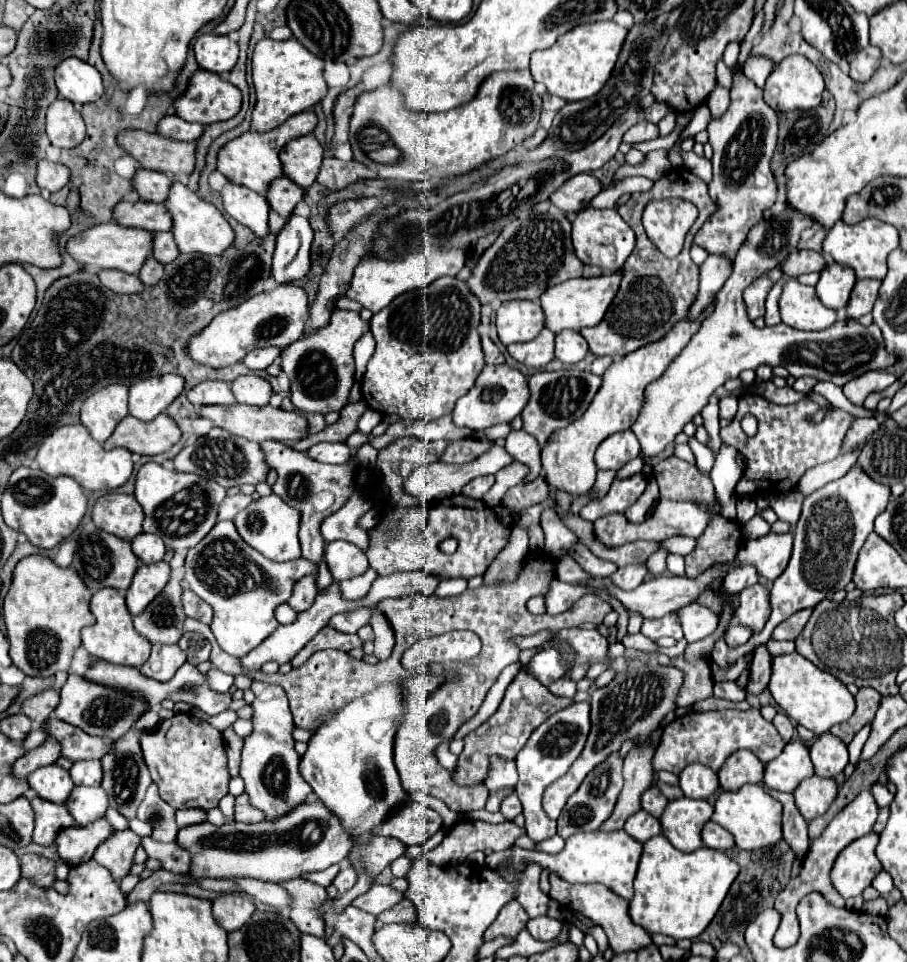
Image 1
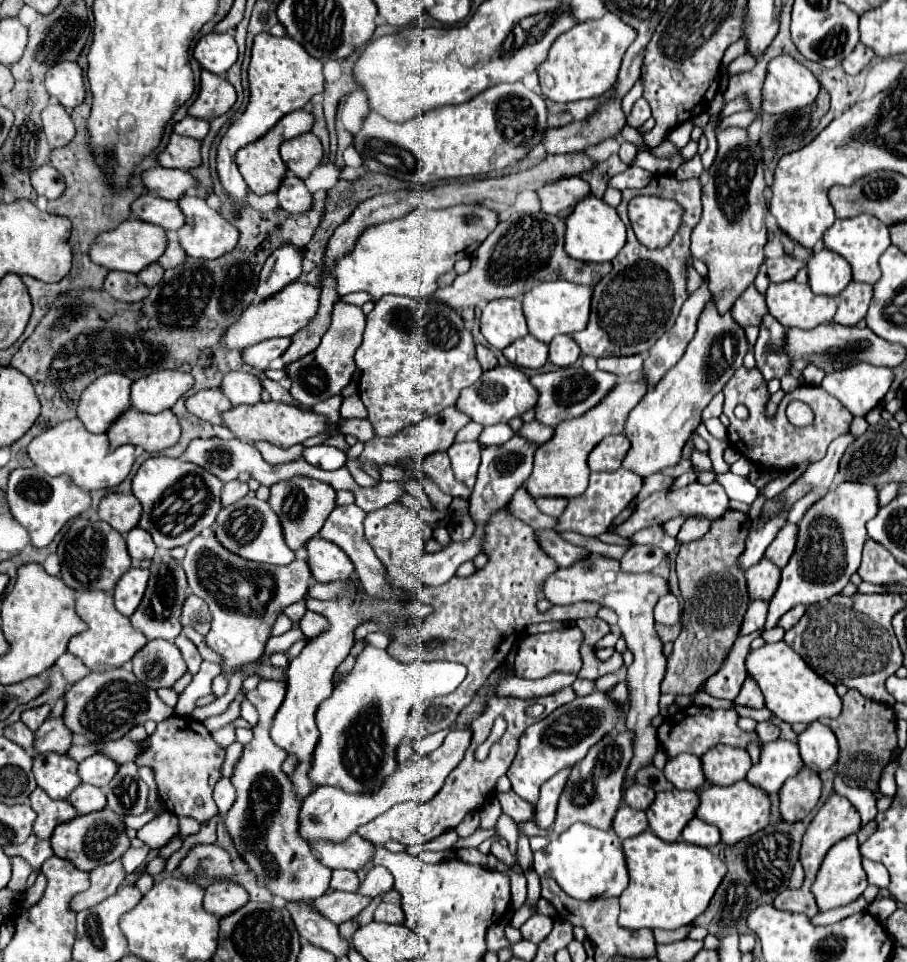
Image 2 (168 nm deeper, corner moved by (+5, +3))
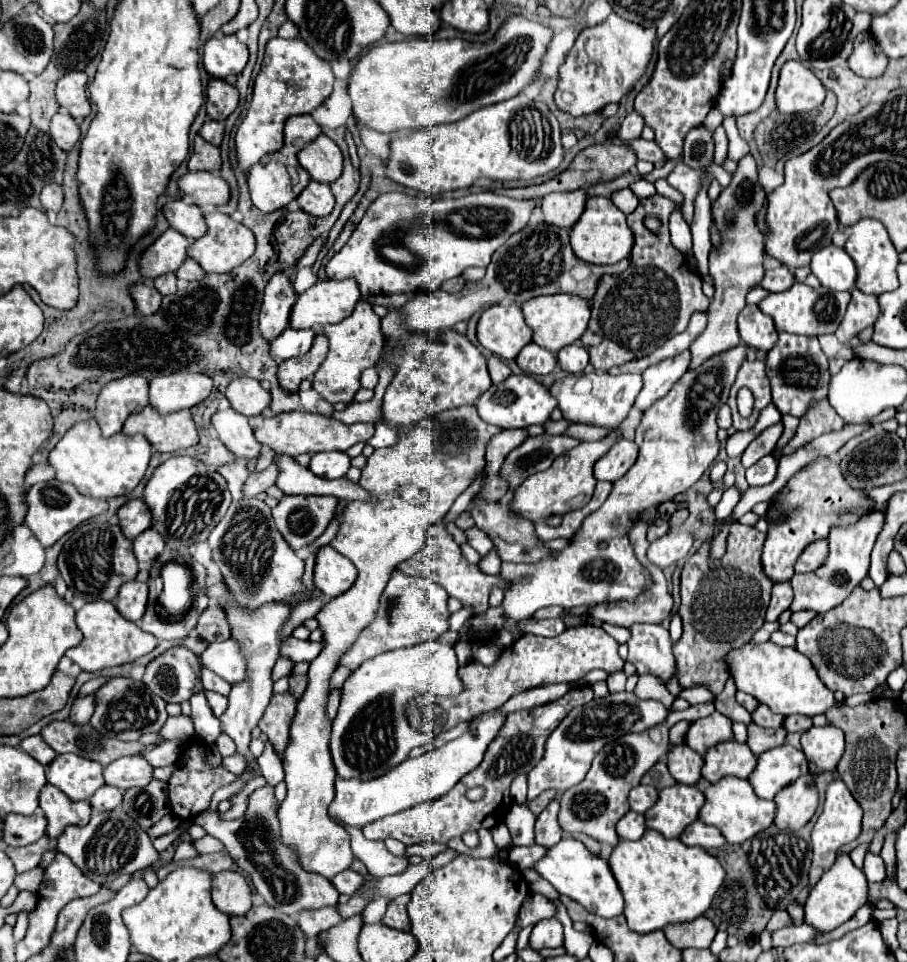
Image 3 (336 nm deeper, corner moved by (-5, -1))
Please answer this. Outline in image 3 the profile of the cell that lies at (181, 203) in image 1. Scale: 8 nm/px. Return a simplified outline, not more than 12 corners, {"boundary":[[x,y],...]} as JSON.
{"boundary":[[206,215],[208,233],[190,245],[206,273],[230,273],[254,255],[248,227]]}

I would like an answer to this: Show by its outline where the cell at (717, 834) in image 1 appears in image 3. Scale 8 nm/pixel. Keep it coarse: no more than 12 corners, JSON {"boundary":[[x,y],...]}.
{"boundary":[[698,819],[682,831],[684,845],[716,849],[726,843],[716,827]]}

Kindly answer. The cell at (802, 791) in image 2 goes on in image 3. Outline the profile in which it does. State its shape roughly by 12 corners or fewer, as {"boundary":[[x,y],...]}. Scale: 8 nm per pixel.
{"boundary":[[812,775],[778,791],[776,827],[804,827],[818,807]]}

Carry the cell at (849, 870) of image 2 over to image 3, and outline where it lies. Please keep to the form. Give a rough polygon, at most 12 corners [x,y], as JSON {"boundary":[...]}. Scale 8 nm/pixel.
{"boundary":[[850,855],[812,887],[804,923],[818,935],[866,903],[868,881]]}

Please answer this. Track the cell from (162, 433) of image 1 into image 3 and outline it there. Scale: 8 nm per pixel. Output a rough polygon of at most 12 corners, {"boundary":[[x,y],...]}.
{"boundary":[[148,405],[122,433],[142,433],[160,453],[198,443],[190,409],[162,415]]}

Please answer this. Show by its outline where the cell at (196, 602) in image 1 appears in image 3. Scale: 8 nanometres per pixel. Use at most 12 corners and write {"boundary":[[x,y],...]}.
{"boundary":[[210,605],[196,631],[206,641],[230,639],[226,611]]}

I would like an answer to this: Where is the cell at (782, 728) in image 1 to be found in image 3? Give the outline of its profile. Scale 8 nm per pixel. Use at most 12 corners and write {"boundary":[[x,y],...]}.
{"boundary":[[748,723],[746,745],[760,753],[782,745],[784,729],[762,729]]}

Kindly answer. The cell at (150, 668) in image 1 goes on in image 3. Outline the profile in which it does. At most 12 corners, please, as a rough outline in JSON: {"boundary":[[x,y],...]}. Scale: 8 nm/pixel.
{"boundary":[[172,647],[148,663],[144,685],[166,703],[202,691],[200,659]]}

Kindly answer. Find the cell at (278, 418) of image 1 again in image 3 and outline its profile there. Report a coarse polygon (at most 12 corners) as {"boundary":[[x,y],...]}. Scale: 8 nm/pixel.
{"boundary":[[304,411],[264,417],[256,439],[278,455],[346,451],[374,435]]}

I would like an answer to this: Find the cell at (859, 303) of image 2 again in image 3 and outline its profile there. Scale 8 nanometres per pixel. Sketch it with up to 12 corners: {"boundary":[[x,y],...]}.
{"boundary":[[852,291],[836,331],[846,343],[876,321],[878,297]]}

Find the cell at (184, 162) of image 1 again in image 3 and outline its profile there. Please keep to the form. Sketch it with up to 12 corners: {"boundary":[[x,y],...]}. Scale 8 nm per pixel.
{"boundary":[[200,135],[188,161],[190,171],[220,171],[220,149]]}

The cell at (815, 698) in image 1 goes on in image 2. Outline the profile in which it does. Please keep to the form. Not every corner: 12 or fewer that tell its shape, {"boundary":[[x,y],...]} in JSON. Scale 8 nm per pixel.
{"boundary":[[784,641],[746,657],[786,723],[836,719],[836,687]]}

